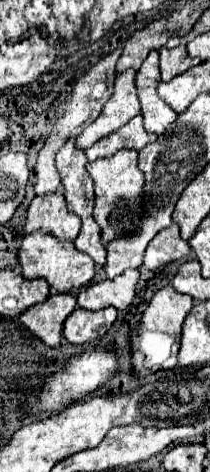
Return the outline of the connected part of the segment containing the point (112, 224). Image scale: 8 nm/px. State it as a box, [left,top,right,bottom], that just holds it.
[87,149,145,243]

